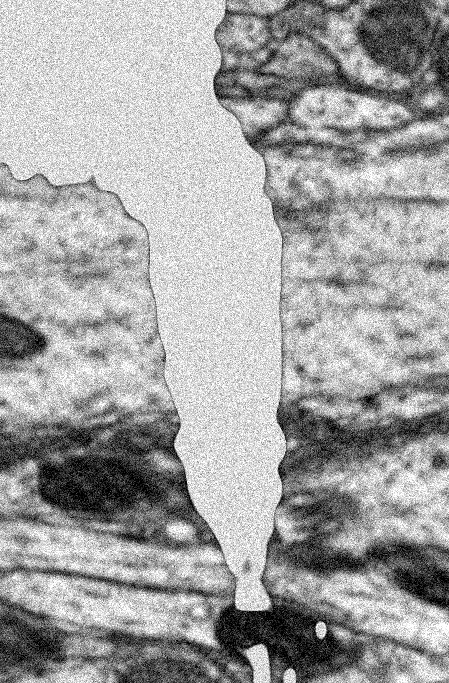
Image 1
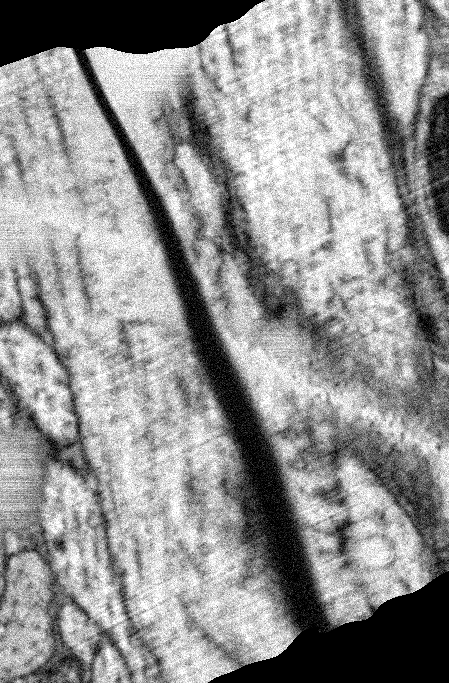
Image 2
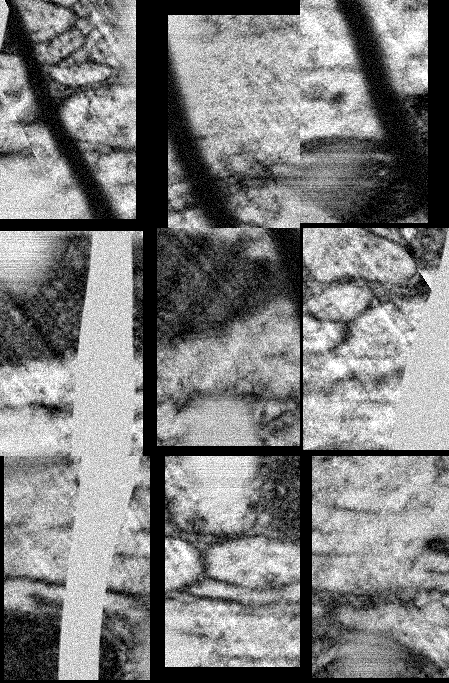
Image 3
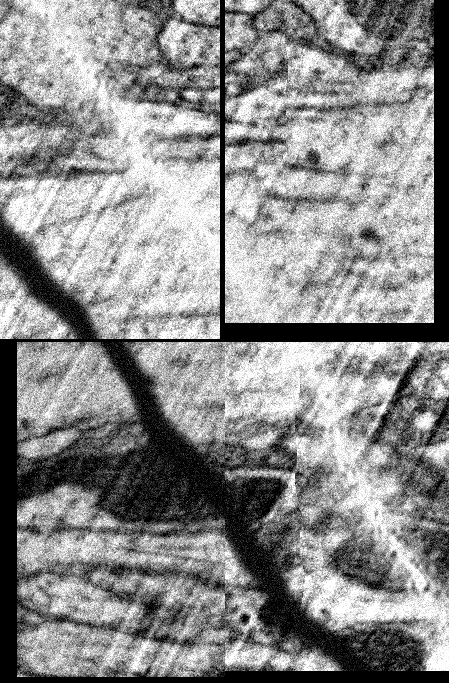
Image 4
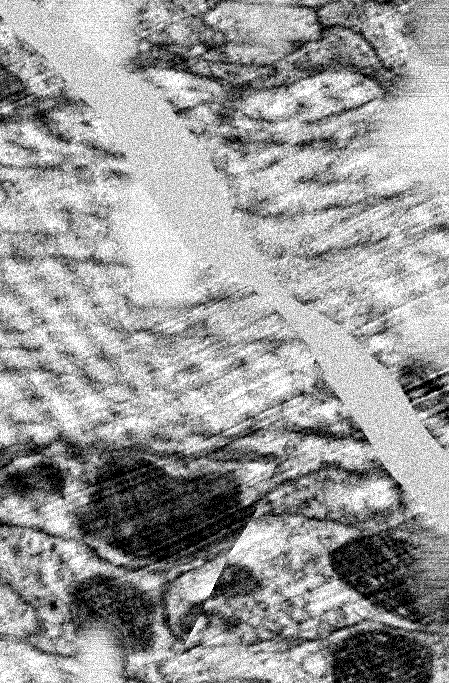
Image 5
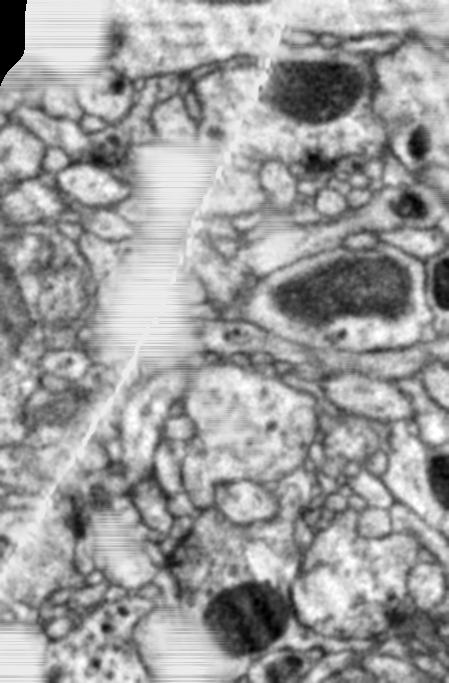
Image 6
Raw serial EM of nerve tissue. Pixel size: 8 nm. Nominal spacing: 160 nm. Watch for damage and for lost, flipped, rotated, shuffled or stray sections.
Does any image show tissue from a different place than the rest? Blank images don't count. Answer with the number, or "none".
6

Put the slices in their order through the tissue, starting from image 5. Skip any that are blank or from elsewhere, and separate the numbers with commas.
5, 4, 1, 2, 3

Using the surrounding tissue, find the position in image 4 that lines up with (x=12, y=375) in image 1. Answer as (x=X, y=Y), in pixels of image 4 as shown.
(x=47, y=383)

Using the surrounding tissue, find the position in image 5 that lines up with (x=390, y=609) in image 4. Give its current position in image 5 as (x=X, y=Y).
(x=384, y=621)

